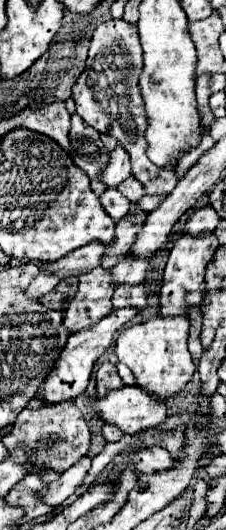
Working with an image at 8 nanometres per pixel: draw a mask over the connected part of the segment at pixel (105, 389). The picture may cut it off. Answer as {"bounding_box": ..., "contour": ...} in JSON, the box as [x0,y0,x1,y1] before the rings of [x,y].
{"bounding_box":[97,361,123,397],"contour":[[[105,361],[97,369],[97,397],[105,397],[113,389],[123,389],[123,381],[111,361]]]}

